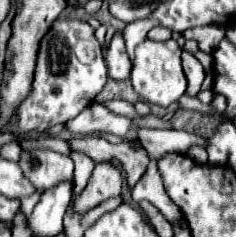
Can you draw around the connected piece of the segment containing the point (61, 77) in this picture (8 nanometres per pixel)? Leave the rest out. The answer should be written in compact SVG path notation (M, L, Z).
M60 16L40 42L32 94L18 108L20 132L42 132L76 118L104 88L106 74L104 52L94 36L94 28L88 22Z

